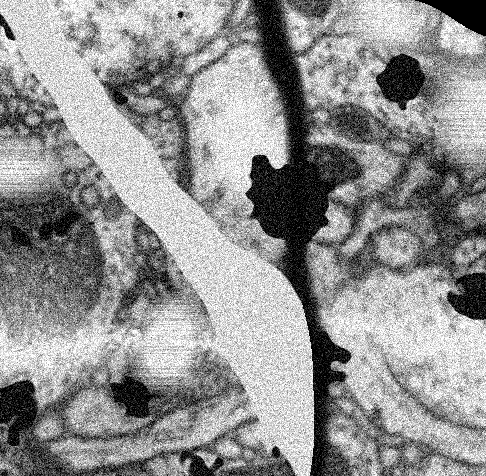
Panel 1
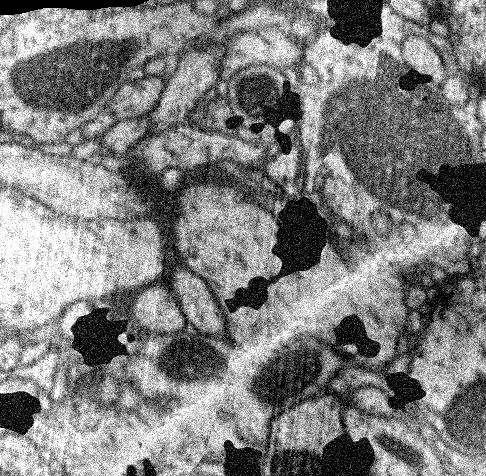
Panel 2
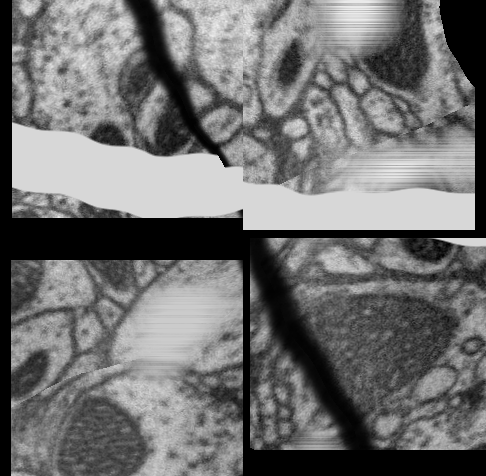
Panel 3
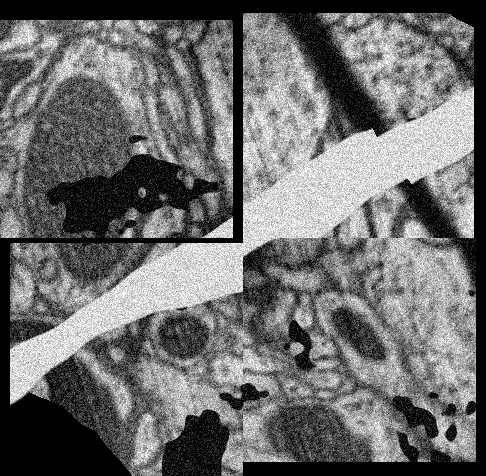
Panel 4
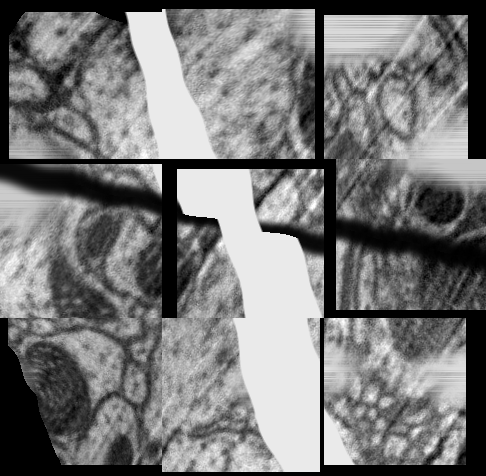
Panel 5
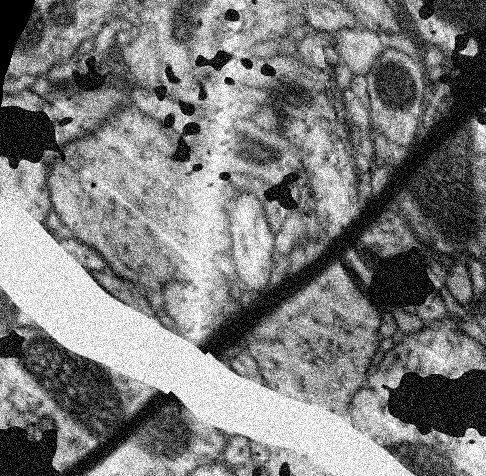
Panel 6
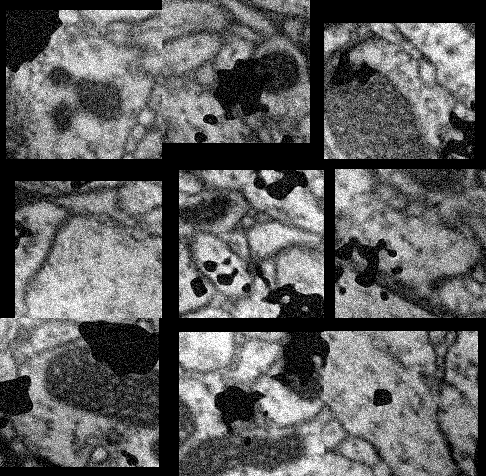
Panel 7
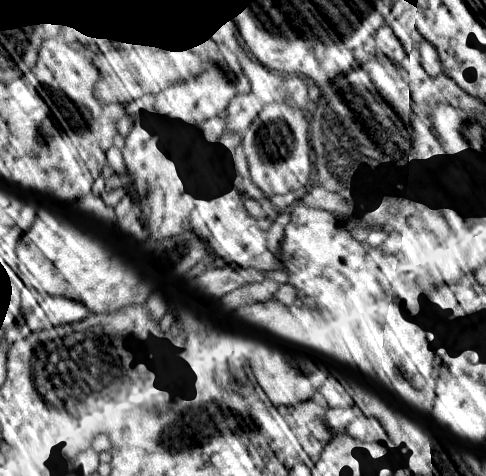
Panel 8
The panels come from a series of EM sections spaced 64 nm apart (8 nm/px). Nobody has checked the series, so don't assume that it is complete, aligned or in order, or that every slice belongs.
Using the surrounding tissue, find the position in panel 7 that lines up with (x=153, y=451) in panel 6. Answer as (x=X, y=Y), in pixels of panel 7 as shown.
(x=289, y=468)

